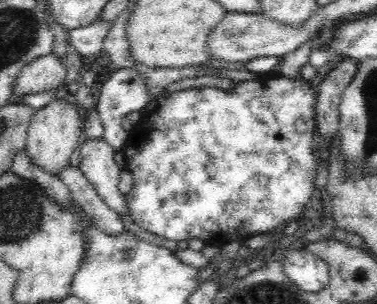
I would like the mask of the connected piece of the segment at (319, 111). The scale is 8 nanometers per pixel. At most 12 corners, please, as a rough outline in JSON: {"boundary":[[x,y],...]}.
{"boundary":[[344,59],[316,93],[314,125],[321,139],[339,129],[341,93],[357,75],[358,62]]}

